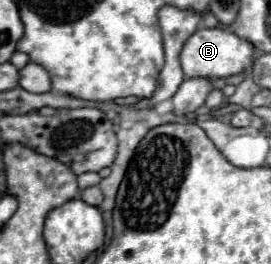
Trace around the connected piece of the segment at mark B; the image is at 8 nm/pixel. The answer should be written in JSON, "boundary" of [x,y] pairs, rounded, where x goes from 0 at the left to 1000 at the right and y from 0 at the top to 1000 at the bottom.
{"boundary":[[[742,102],[720,117],[668,193],[668,254],[683,292],[845,292],[875,284],[934,246],[934,170],[904,148],[882,148],[838,110],[764,110]]]}

